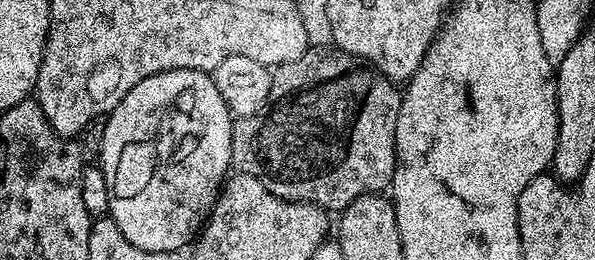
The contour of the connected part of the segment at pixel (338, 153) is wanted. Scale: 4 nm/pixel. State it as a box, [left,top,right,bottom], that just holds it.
[231,45,403,213]

